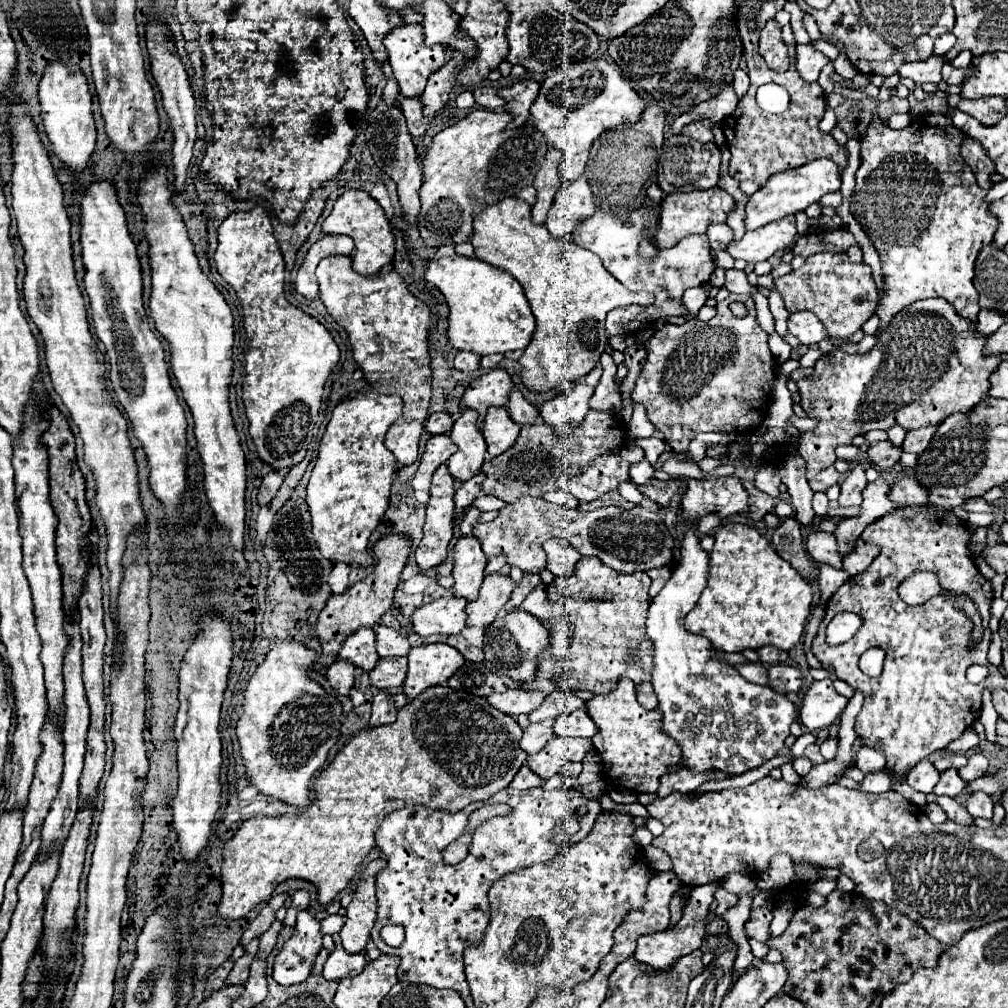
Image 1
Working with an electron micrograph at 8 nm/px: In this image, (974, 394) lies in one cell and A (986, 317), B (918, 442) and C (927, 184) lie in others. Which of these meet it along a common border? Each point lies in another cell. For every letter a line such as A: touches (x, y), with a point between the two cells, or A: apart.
A: touches (978, 332)
B: touches (922, 426)
C: touches (927, 298)

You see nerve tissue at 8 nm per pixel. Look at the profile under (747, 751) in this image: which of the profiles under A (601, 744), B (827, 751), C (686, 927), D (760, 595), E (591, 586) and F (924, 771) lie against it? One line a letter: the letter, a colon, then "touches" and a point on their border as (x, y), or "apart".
A: touches (667, 735)
B: apart
C: apart
D: touches (694, 606)
E: touches (653, 654)
F: apart

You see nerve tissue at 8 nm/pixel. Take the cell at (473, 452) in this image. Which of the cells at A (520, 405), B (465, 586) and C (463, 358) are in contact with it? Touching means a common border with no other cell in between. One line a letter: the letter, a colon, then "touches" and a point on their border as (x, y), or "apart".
A: apart
B: apart
C: apart

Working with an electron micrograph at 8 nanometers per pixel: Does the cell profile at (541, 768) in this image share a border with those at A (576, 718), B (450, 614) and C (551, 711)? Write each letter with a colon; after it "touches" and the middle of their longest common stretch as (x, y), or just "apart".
A: touches (573, 737)
B: apart
C: apart

